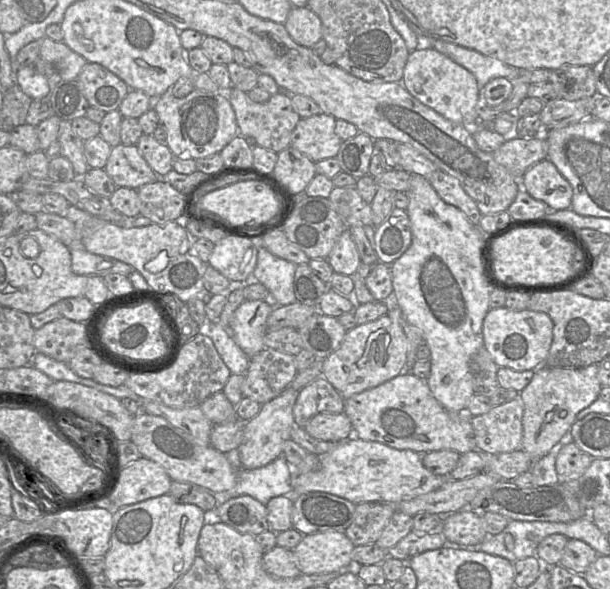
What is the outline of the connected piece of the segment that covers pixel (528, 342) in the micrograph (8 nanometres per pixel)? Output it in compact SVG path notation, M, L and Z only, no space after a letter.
M507 307L490 309L483 320L483 345L498 367L515 371L536 370L545 363L553 340L553 322L544 312L525 309L510 310Z

